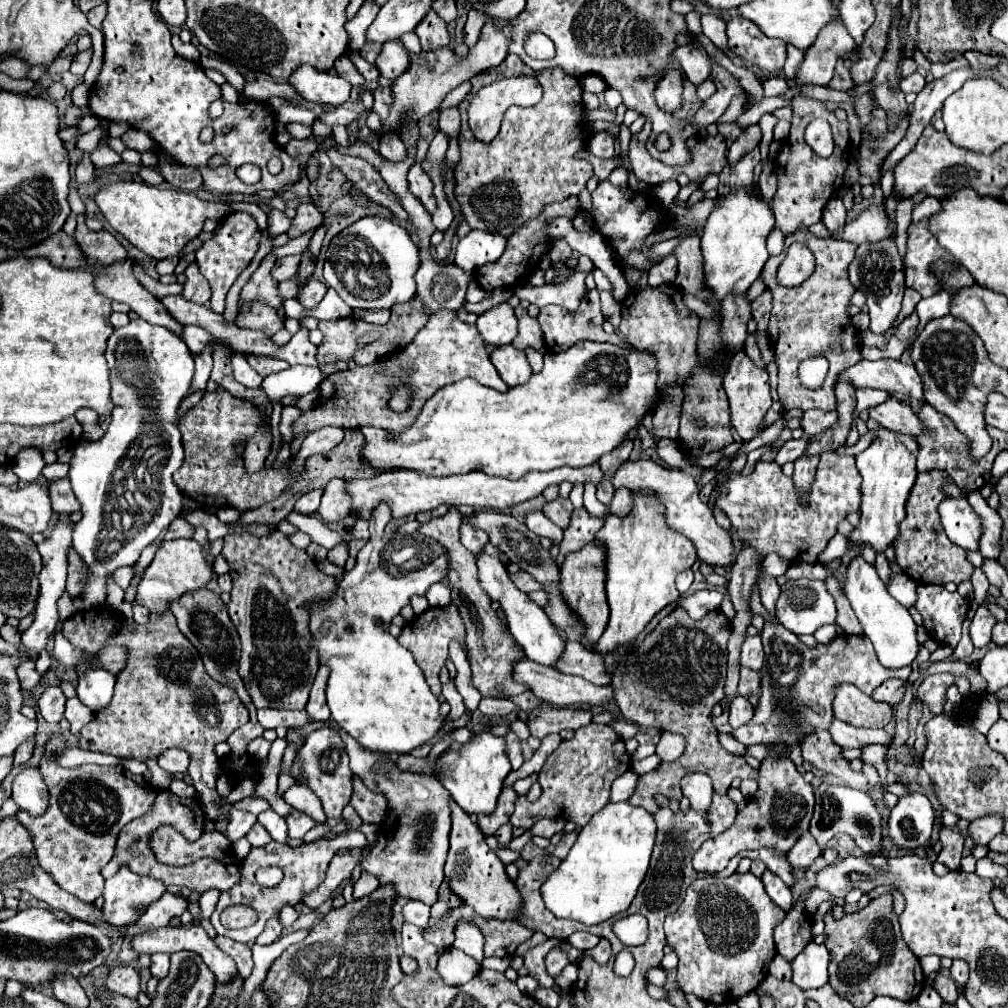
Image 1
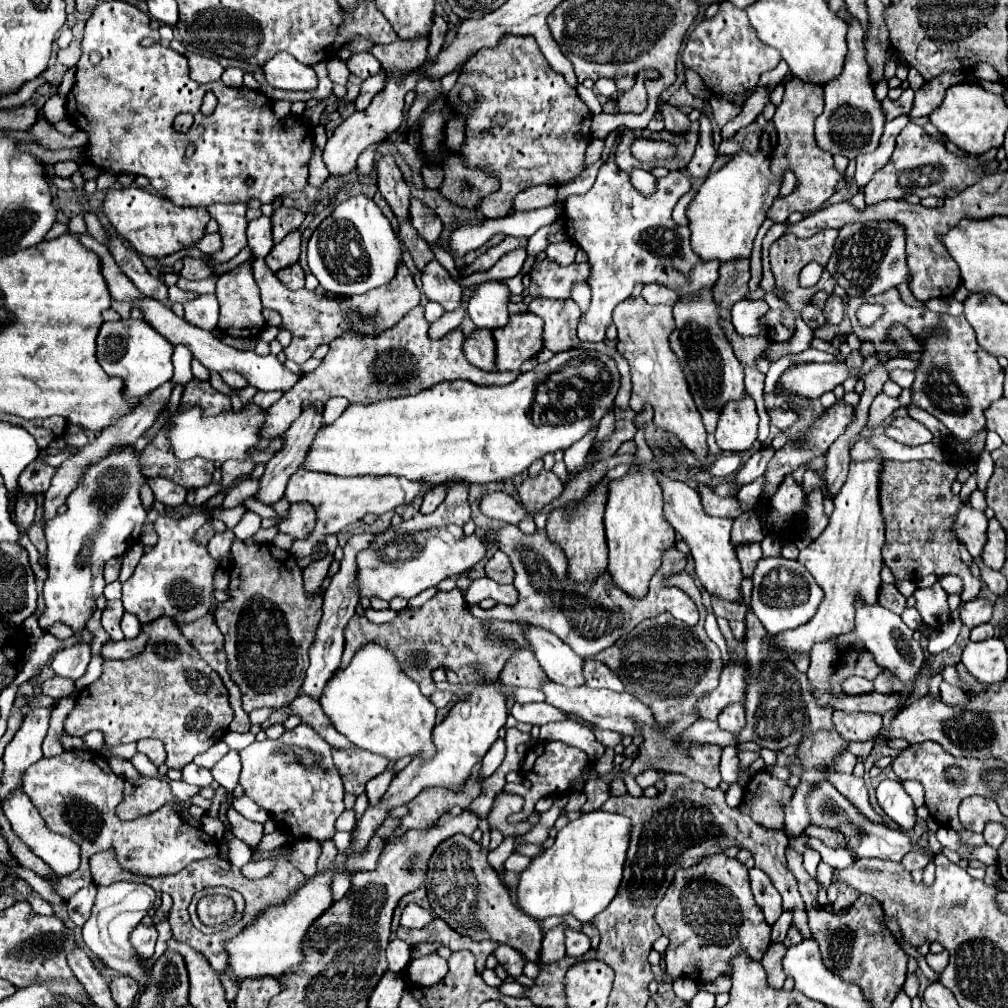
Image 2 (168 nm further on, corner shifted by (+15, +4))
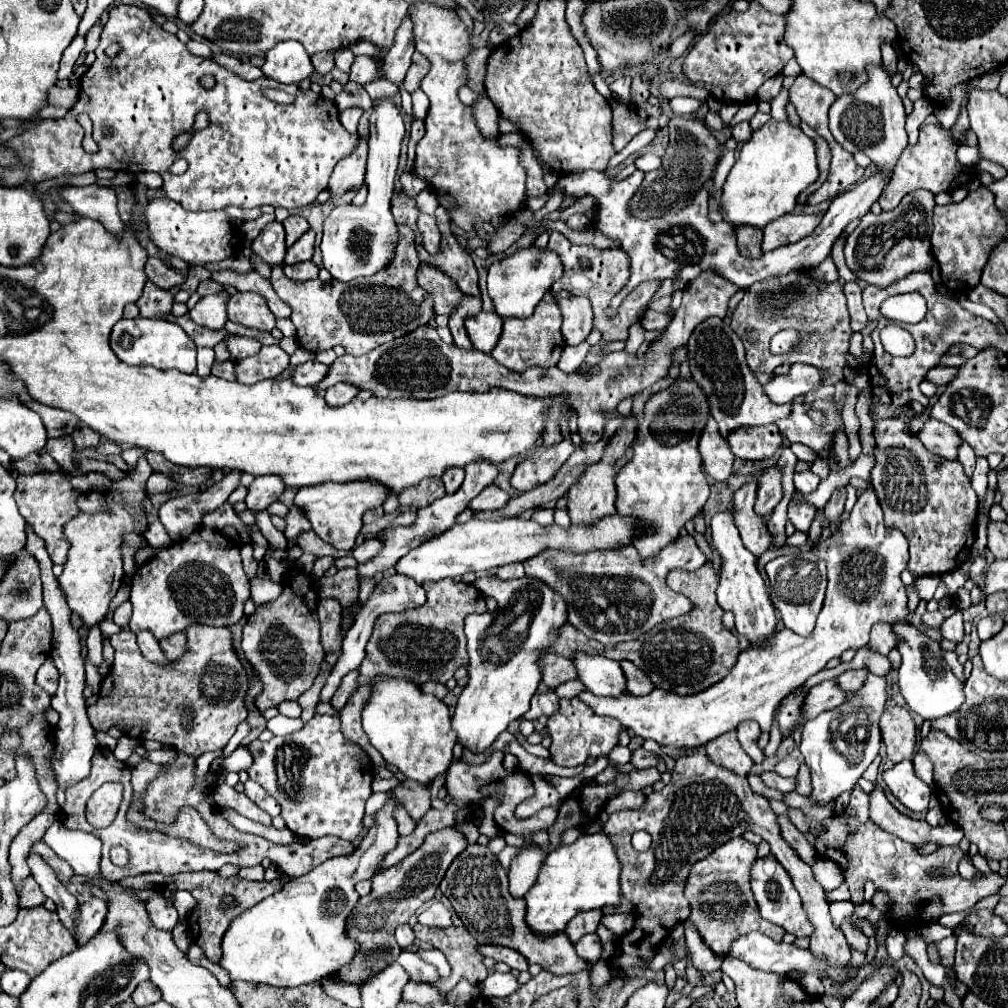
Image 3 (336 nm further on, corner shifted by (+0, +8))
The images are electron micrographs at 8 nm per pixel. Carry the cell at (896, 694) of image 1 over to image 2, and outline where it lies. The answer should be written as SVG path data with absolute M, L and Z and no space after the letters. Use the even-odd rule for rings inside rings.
M850 676L842 684L842 692L844 694L866 694L870 690L872 690L872 682L868 682L868 680L860 678L860 676Z

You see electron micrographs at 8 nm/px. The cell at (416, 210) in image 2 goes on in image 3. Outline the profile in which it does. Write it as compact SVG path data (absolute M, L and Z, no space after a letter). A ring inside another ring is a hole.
M439 206L435 210L435 218L437 218L437 226L441 232L441 248L437 254L430 255L421 243L415 243L421 262L435 264L437 268L443 268L443 272L447 272L457 282L457 286L463 294L479 296L475 264L473 264L469 252L459 246L457 236L451 232L449 212L443 206Z

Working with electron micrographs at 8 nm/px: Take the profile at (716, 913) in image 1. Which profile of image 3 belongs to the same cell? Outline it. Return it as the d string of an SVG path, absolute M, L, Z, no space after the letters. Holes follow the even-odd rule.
M745 838L739 840L729 840L727 844L719 846L713 850L707 858L699 860L687 878L685 884L685 896L691 906L691 914L687 918L689 924L697 928L701 934L703 942L717 954L717 956L727 956L731 950L731 944L753 930L763 932L775 942L781 942L785 936L785 930L769 924L767 920L761 918L759 906L753 898L751 890L751 868L757 860L757 846L747 842Z

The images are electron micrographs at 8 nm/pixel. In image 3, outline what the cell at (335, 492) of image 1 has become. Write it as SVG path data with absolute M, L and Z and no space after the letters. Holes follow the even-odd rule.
M293 506L291 510L289 510L289 514L287 514L287 528L285 528L285 536L289 538L289 540L293 540L295 536L299 536L301 532L307 532L307 530L311 530L311 522L309 522L309 518L305 516L305 512L303 512L303 508L299 508L299 506Z

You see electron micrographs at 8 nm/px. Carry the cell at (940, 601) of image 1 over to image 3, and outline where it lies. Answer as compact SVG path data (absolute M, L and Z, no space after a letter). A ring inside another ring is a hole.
M957 568L957 570L953 570L953 572L943 574L941 580L943 580L943 584L947 586L947 598L953 598L953 596L957 594L957 590L959 590L967 580L969 580L969 576L963 574L961 568Z

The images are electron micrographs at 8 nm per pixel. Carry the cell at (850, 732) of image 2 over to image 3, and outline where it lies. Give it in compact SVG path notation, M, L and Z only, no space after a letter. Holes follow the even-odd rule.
M885 706L879 728L881 728L881 738L887 746L887 756L891 762L913 758L915 722L909 710L899 706Z

